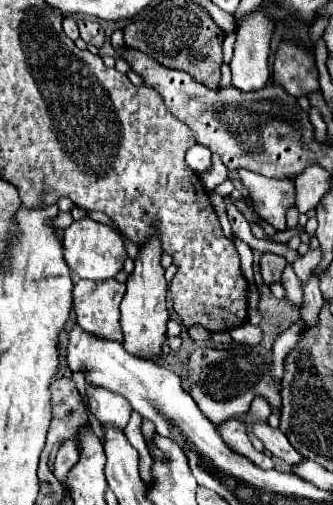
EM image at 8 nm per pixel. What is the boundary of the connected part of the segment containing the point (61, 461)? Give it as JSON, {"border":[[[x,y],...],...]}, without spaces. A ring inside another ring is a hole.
{"border":[[[64,440],[60,450],[58,450],[58,456],[56,456],[56,462],[54,462],[54,470],[52,474],[56,476],[56,480],[60,484],[66,484],[66,476],[72,468],[72,464],[78,460],[78,448],[76,448],[76,442],[74,440]]]}

